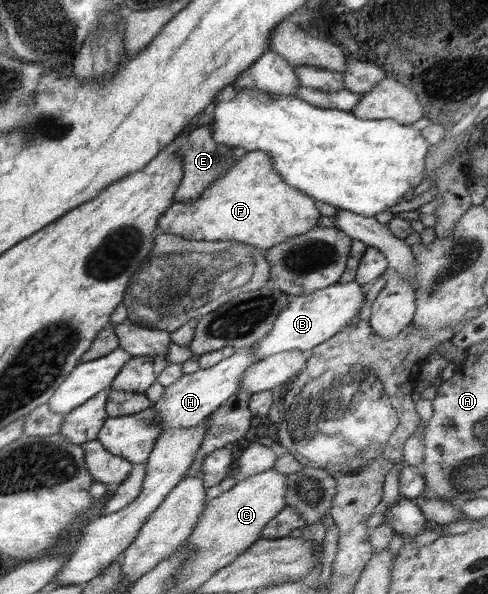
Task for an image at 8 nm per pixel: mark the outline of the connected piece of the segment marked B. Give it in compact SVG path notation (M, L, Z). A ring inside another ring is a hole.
M356 280L344 284L338 282L304 296L292 295L288 306L280 310L272 330L264 338L254 342L250 349L254 351L254 357L258 357L258 360L294 349L311 351L347 328L362 310L364 302L366 302L366 293L362 291L362 285Z

